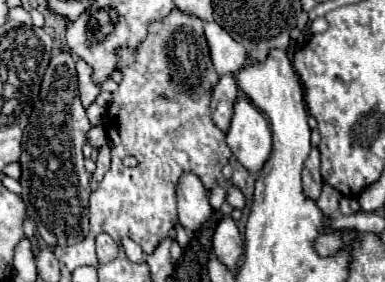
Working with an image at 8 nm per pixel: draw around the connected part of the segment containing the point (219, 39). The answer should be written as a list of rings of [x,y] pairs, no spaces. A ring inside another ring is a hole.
[[[216,21],[206,23],[204,31],[206,31],[210,55],[212,55],[218,75],[236,73],[246,65],[246,61],[248,61],[246,49],[238,41],[234,41]]]

